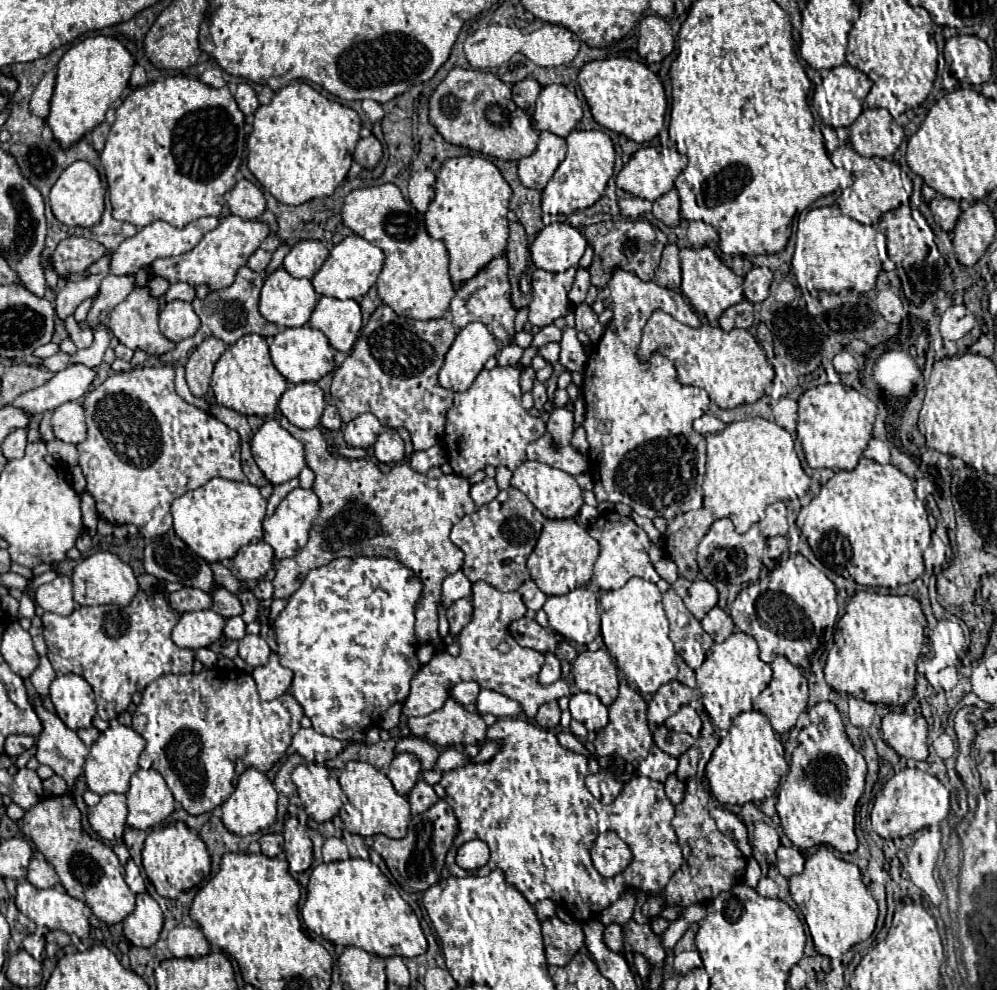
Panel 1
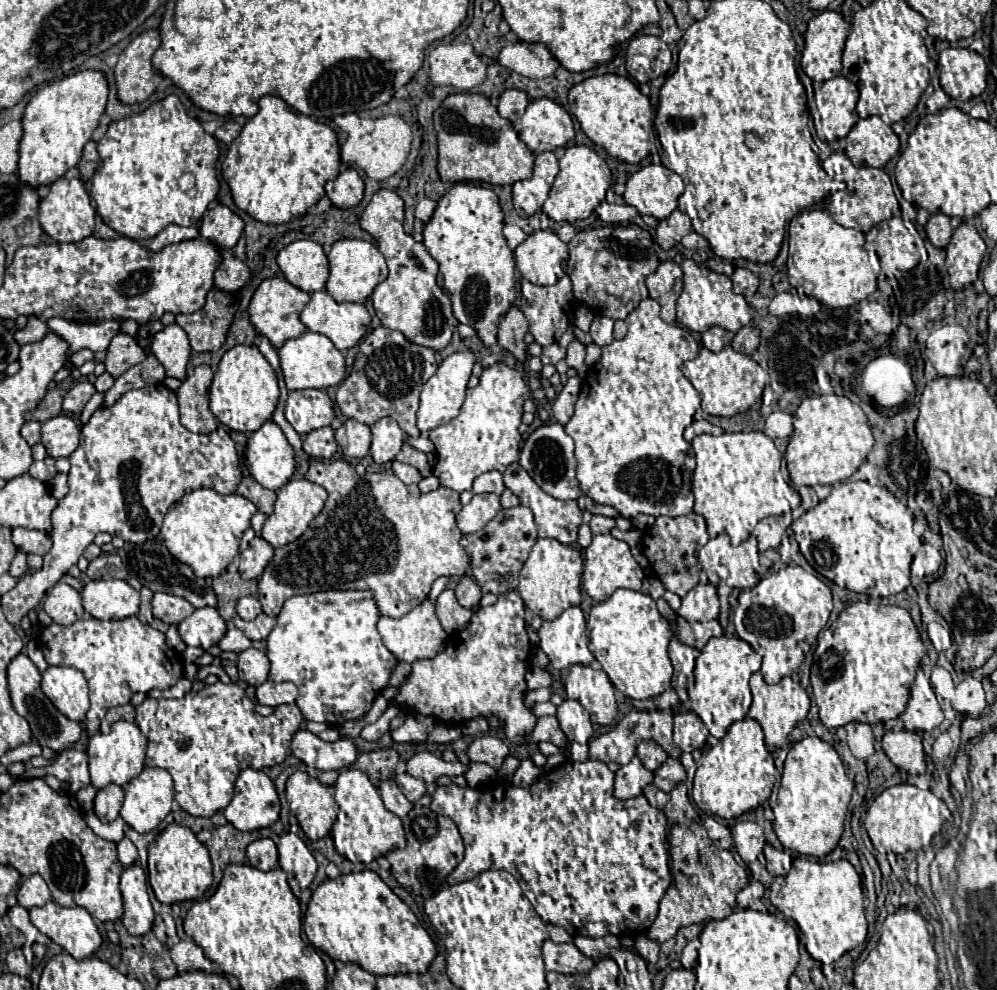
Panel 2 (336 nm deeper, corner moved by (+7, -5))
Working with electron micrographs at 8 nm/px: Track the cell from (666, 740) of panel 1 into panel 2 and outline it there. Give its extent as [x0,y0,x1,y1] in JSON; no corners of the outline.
[637,740,669,772]

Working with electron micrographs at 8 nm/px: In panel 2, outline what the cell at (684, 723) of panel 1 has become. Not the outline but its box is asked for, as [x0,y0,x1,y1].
[673,712,709,752]

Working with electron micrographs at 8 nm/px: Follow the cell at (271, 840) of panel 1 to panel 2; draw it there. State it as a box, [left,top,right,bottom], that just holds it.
[247,838,277,872]

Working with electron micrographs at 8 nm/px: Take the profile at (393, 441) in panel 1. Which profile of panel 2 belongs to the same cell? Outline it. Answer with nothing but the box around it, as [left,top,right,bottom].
[371,418,403,464]

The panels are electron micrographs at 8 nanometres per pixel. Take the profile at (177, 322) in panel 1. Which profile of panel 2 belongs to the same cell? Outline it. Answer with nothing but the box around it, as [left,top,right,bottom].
[151,324,191,380]

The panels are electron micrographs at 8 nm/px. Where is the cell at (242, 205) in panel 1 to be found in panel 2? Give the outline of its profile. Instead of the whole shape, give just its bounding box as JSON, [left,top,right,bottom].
[201,204,245,250]

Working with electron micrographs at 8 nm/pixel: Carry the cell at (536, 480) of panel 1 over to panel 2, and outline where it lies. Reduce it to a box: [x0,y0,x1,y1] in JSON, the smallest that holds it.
[503,462,581,544]

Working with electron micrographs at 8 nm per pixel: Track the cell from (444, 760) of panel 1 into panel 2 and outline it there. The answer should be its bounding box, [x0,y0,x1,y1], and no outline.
[463,762,497,786]

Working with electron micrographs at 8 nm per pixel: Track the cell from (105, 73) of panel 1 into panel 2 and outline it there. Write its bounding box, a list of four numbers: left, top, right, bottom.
[19,70,109,184]

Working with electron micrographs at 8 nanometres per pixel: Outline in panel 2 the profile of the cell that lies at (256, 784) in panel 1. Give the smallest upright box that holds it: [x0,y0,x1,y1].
[223,768,279,832]

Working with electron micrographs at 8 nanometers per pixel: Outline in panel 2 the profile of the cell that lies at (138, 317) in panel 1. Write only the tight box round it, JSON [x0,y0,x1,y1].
[105,332,147,378]

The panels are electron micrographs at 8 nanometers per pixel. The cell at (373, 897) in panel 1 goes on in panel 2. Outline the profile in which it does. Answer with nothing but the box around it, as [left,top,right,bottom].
[303,870,437,974]

